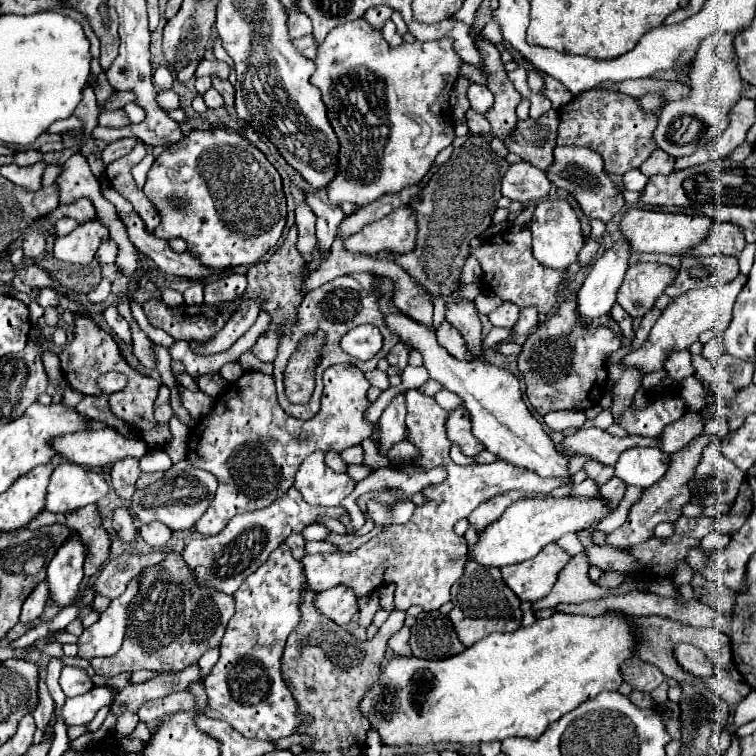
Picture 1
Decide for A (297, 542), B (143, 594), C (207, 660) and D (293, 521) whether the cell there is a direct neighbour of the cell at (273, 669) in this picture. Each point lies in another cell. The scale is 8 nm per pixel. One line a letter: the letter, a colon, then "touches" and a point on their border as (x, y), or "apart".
A: touches (291, 553)
B: touches (228, 620)
C: touches (214, 664)
D: touches (257, 567)

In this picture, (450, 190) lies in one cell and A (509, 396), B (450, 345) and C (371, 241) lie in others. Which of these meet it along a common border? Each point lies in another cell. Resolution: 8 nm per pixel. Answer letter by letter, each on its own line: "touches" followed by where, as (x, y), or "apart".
A: touches (478, 359)
B: touches (462, 337)
C: touches (416, 233)

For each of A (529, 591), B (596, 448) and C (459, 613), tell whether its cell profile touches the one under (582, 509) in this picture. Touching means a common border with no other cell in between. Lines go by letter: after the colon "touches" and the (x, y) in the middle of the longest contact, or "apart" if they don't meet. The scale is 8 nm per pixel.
A: touches (528, 558)
B: apart
C: touches (480, 564)

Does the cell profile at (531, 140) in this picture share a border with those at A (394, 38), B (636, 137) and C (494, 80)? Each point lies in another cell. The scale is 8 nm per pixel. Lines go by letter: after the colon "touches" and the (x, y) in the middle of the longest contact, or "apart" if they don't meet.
A: apart
B: touches (558, 120)
C: touches (513, 131)

